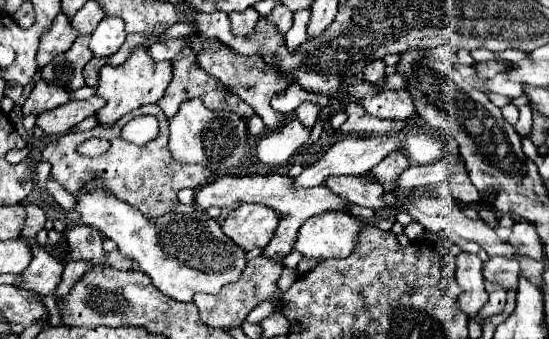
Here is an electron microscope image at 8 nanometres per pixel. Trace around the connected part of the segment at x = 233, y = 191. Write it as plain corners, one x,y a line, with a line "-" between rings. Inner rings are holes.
251,175
251,177
219,177
213,183
207,183
203,187
199,187
197,195
195,195
195,203
201,209
207,209
211,205
217,205
221,209
225,207
237,207
241,203
259,203
265,207
271,207
279,213
279,227
269,244
263,249
263,257
267,259
283,259
293,251
293,243
297,239
297,231
299,227
313,215
325,213
325,211
349,211
351,203
347,203
343,197
333,195
331,191
327,191
327,187
319,185
319,187
311,187
311,189
303,189
303,191
295,191
291,187
291,177
287,175

